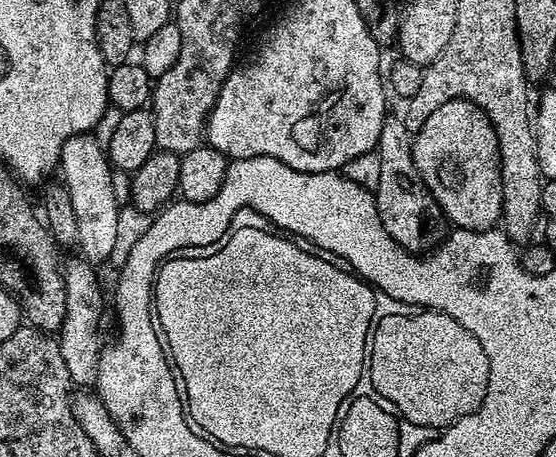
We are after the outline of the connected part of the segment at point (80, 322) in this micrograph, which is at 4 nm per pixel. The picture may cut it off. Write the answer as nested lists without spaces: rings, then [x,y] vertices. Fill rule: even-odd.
[[[84,259],[77,263],[67,263],[63,270],[65,281],[65,321],[59,330],[59,348],[61,357],[65,360],[65,367],[69,371],[74,386],[89,389],[98,384],[100,357],[102,355],[102,342],[99,343],[97,329],[101,317],[101,287],[97,281],[96,268]],[[91,386],[91,387],[89,387]]]

